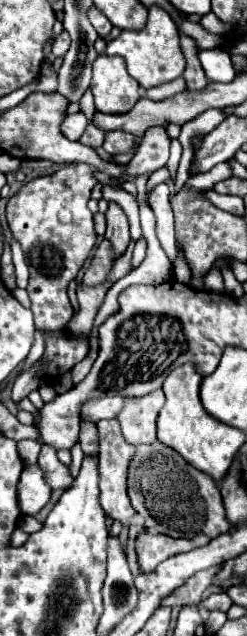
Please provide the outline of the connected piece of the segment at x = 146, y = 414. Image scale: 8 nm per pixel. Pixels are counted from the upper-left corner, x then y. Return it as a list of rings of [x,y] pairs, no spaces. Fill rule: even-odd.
[[[152,391],[144,397],[128,399],[124,403],[124,409],[118,413],[116,419],[120,423],[124,439],[130,445],[156,441],[156,419],[162,405],[164,405],[162,391]]]

